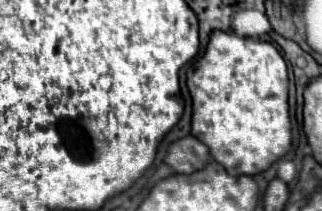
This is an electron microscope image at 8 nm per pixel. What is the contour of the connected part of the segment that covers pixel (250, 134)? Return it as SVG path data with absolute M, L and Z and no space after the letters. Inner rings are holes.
M212 32L204 56L188 70L188 90L192 96L192 134L202 140L216 162L230 174L256 176L268 170L292 146L292 128L288 112L288 66L282 54L264 40L240 38L230 32Z

